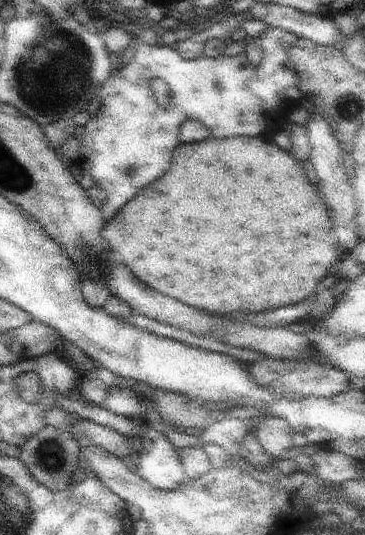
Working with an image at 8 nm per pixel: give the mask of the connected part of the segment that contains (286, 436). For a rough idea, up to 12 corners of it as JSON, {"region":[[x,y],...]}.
{"region":[[260,418],[258,442],[275,459],[294,446],[285,418]]}

